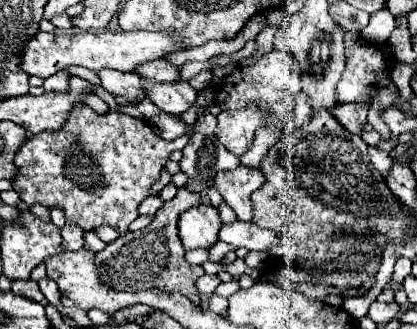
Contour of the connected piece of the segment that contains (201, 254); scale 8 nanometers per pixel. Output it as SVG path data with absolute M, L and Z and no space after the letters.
M197 249L197 251L185 251L185 257L193 265L203 265L209 259L209 249Z

